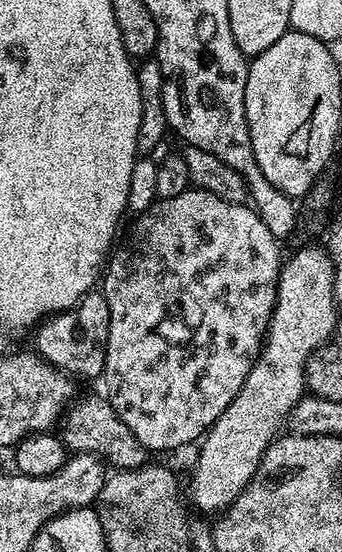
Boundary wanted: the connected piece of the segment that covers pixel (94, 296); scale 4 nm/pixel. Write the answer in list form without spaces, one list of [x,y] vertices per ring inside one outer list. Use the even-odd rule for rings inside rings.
[[[91,290],[74,307],[67,308],[64,312],[55,312],[37,325],[33,333],[33,351],[46,363],[59,368],[71,378],[83,376],[90,380],[93,376],[101,377],[106,370],[109,329],[108,302],[101,291]]]

